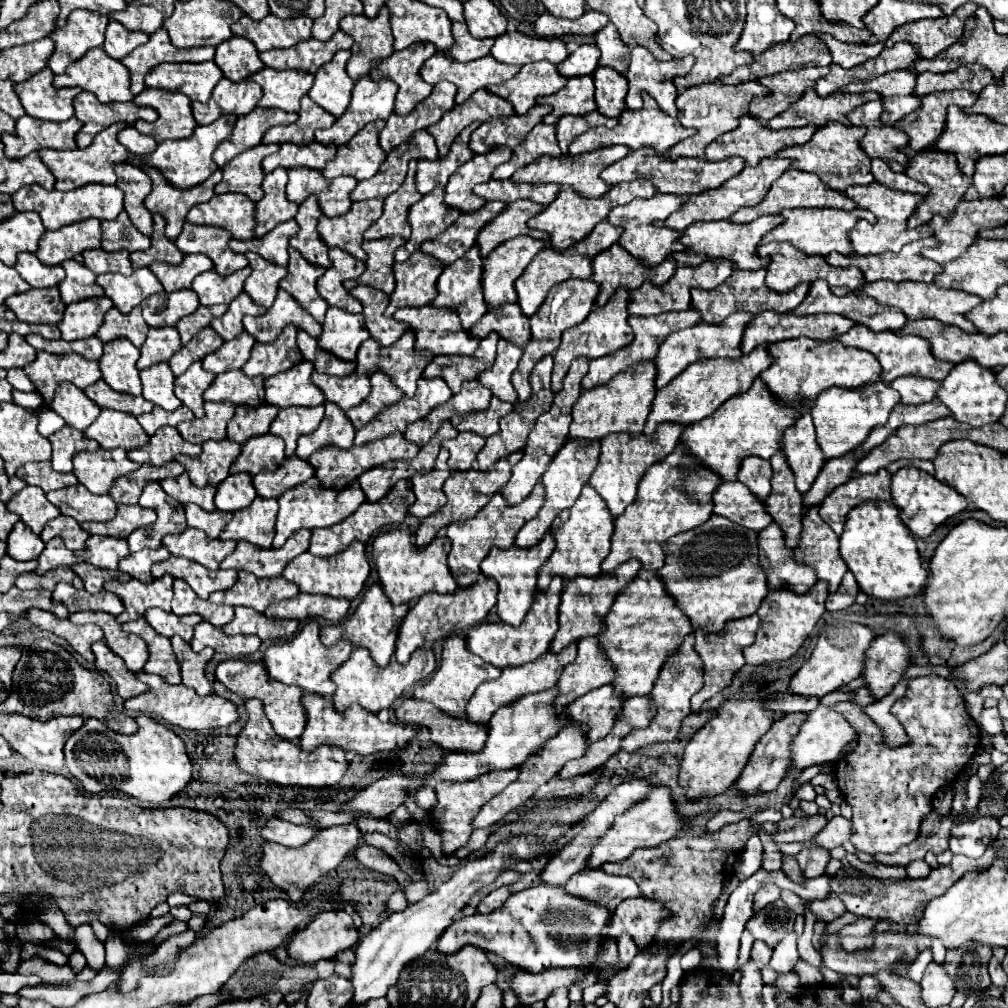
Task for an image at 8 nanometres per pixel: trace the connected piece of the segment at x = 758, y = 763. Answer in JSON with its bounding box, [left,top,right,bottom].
[736,712,808,794]

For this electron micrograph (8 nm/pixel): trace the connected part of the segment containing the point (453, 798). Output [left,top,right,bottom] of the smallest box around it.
[432,768,520,854]

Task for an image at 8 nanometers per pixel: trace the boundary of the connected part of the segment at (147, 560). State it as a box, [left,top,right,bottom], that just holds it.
[118,548,170,584]

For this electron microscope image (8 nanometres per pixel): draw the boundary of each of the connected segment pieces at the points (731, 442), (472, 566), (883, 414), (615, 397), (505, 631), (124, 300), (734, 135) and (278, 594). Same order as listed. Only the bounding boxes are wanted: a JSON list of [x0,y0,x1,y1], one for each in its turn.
[[680,378,794,482],[446,482,544,588],[812,382,900,458],[568,362,656,440],[466,580,562,670],[96,268,164,314],[706,116,816,166],[210,572,298,612]]

